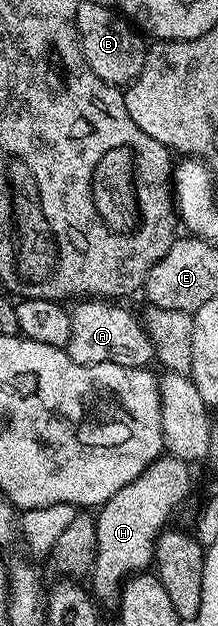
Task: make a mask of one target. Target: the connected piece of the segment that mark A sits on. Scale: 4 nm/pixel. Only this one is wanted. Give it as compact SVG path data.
M83 298L76 304L79 305L77 305L76 308L72 307L70 309L71 329L69 330L69 342L65 349L67 356L73 358L73 362L77 362L78 364L116 364L117 366L129 366L130 368L146 368L152 363L150 360L154 361L156 359L155 346L151 343L151 335L147 332L142 319L140 319L138 315L134 316L129 309L122 308L122 306L119 305L122 303L112 302L107 298Z

